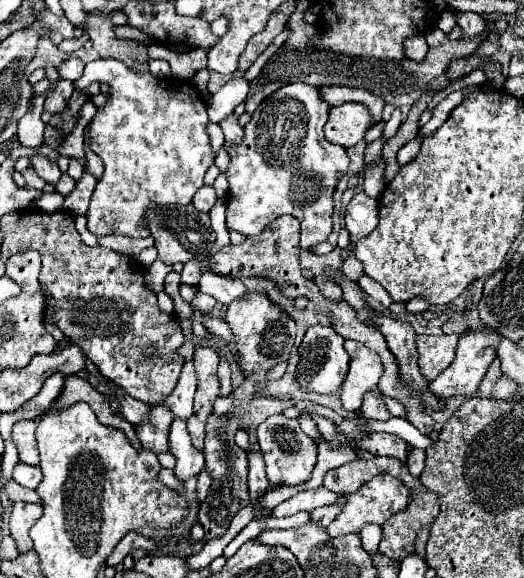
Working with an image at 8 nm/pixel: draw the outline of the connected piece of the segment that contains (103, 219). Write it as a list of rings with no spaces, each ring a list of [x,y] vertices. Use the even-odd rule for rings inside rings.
[[[97,59],[87,63],[81,79],[73,83],[75,90],[82,90],[93,82],[103,82],[109,85],[109,99],[103,107],[97,109],[91,125],[91,151],[101,157],[103,161],[103,175],[97,181],[97,187],[91,195],[91,203],[87,209],[87,229],[95,237],[103,235],[127,235],[127,237],[149,237],[147,227],[147,209],[151,207],[167,207],[167,205],[189,205],[192,198],[203,185],[203,175],[213,163],[211,145],[207,129],[191,129],[191,123],[195,121],[195,127],[205,127],[209,123],[209,117],[205,119],[205,101],[201,95],[189,85],[179,79],[157,79],[149,71],[137,73],[129,69],[123,61],[117,59]],[[171,107],[189,107],[189,121],[185,123],[185,131],[189,129],[191,135],[183,135],[183,113],[177,113],[171,117]]]

